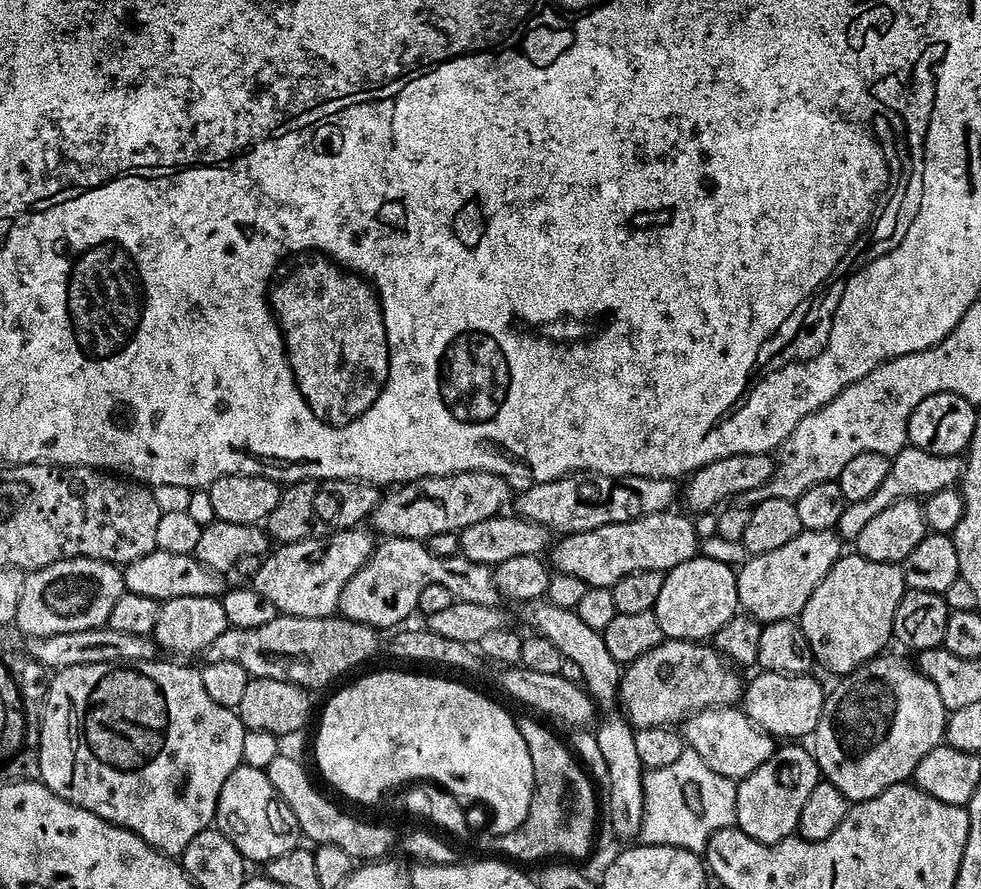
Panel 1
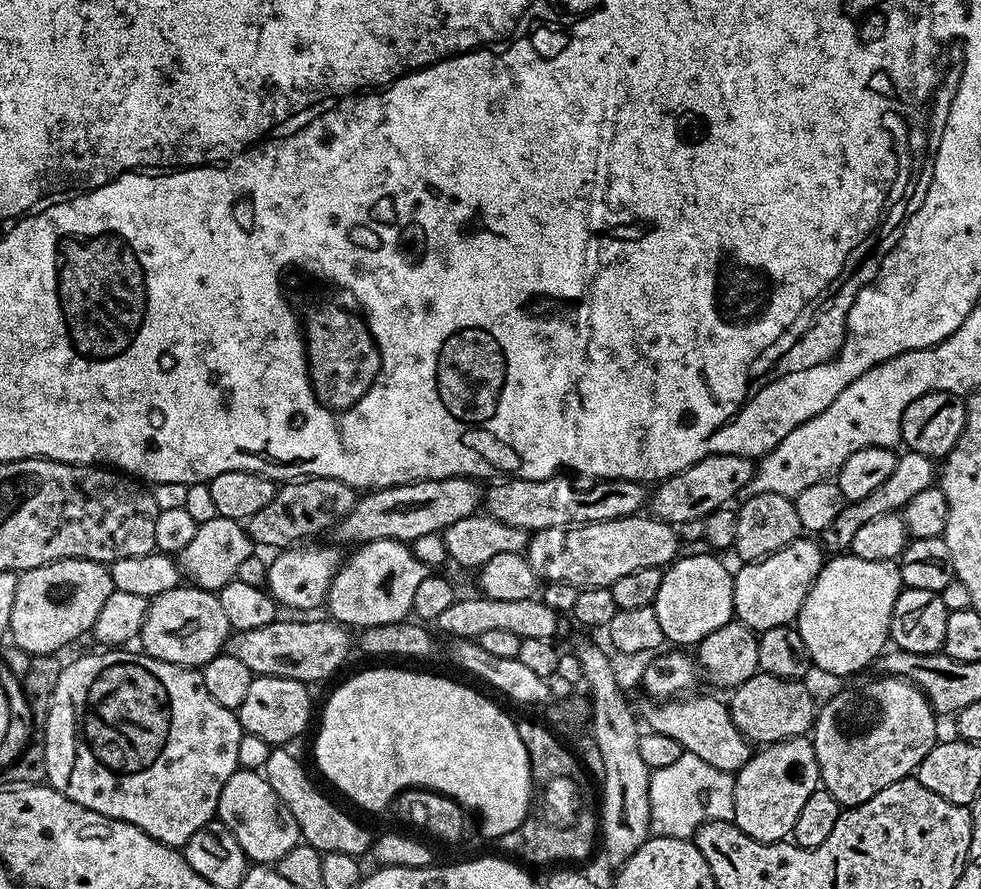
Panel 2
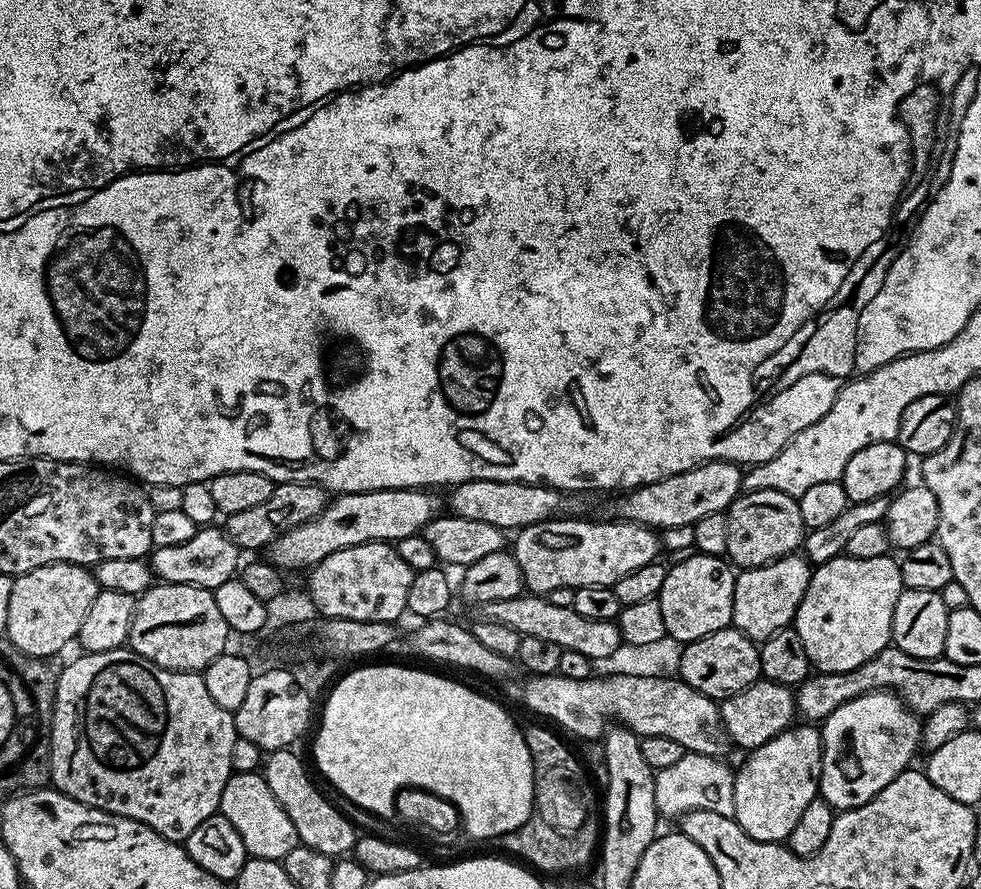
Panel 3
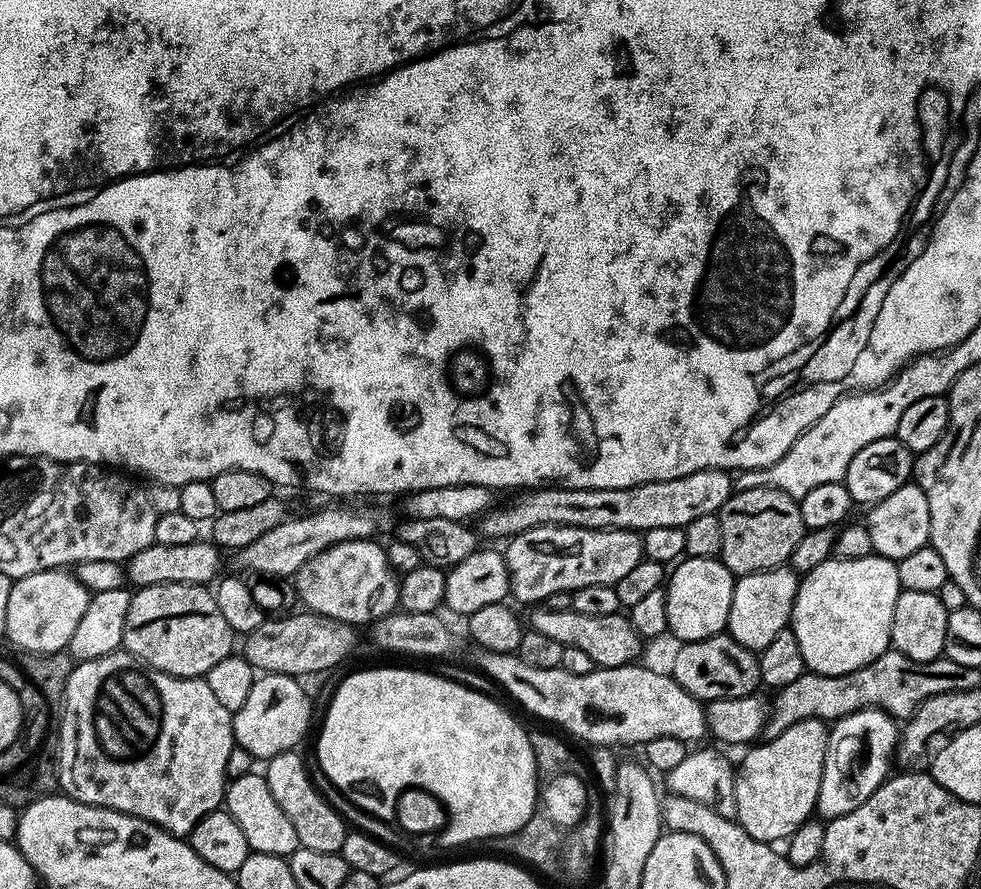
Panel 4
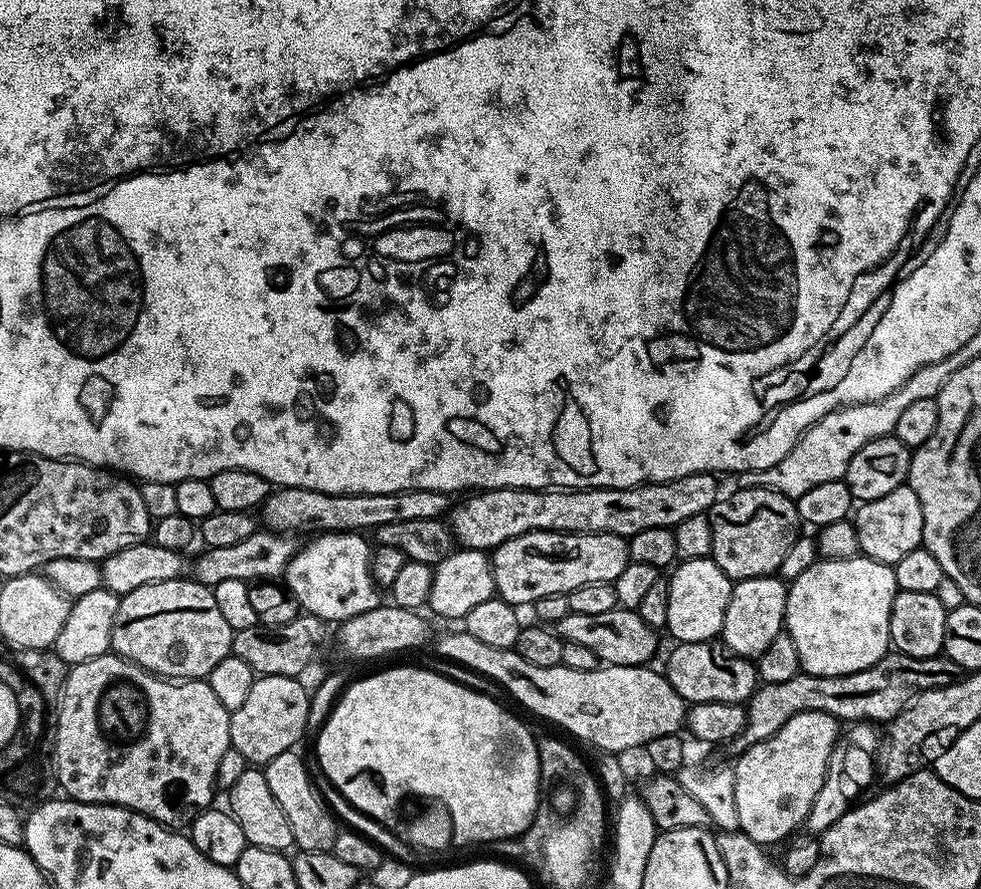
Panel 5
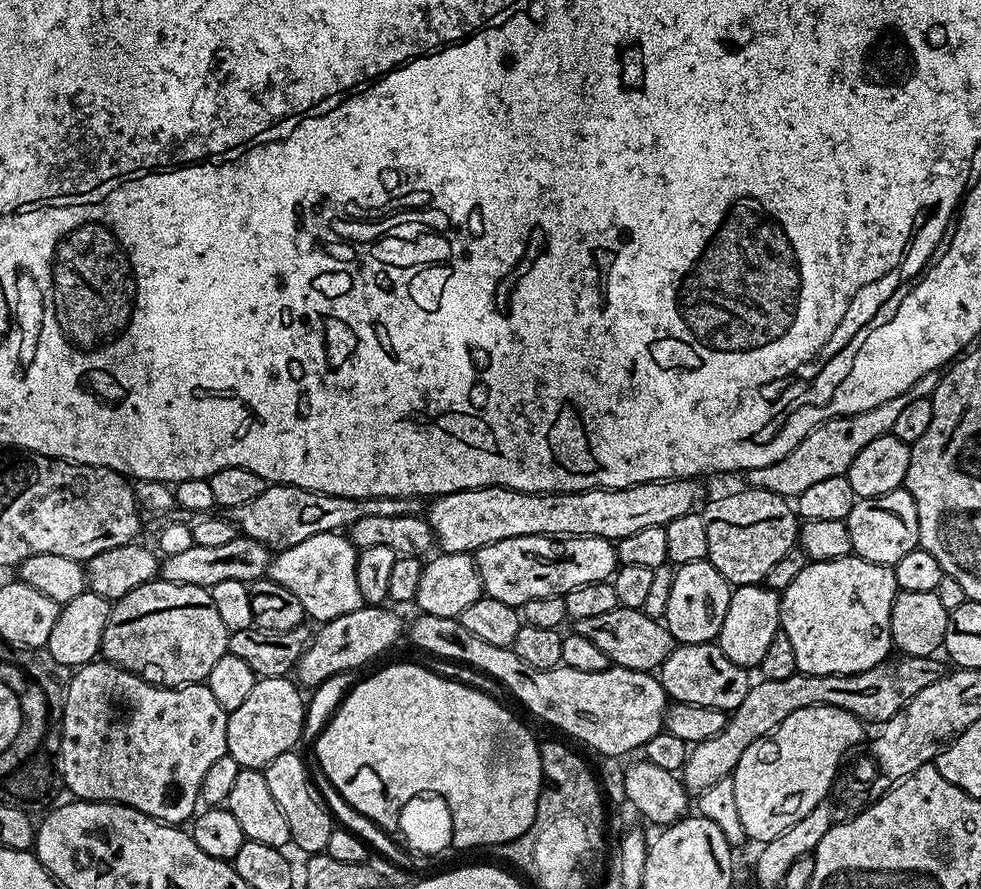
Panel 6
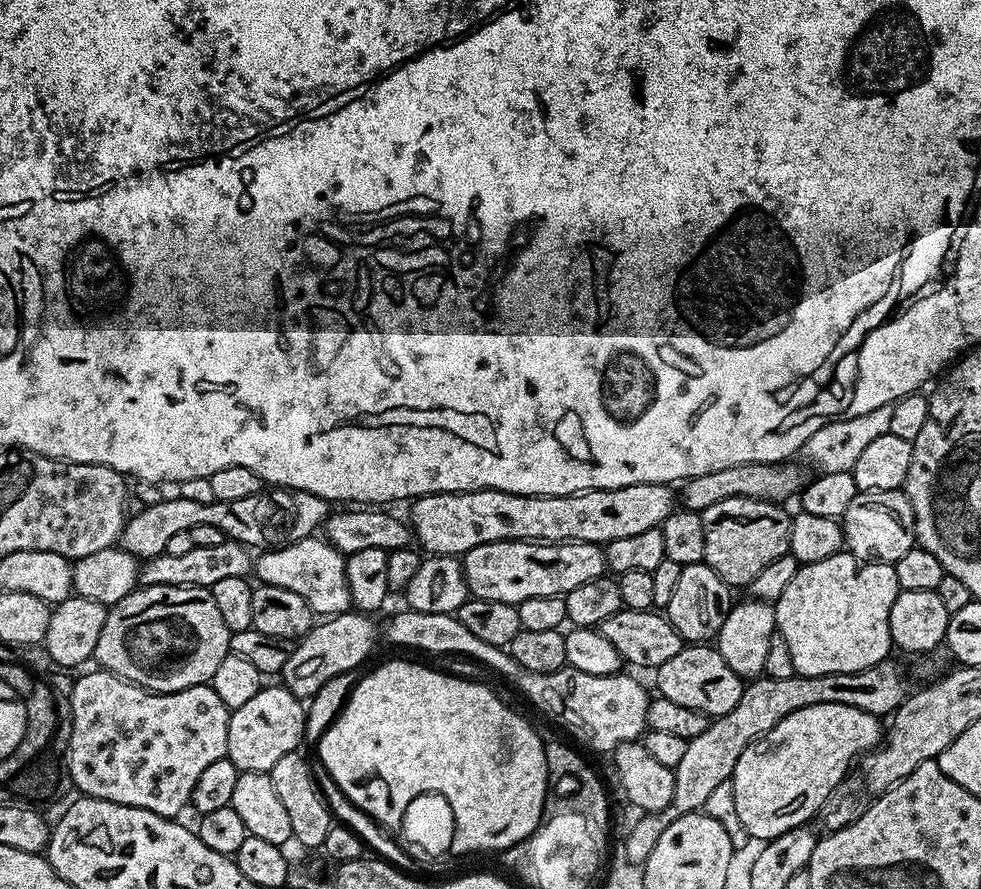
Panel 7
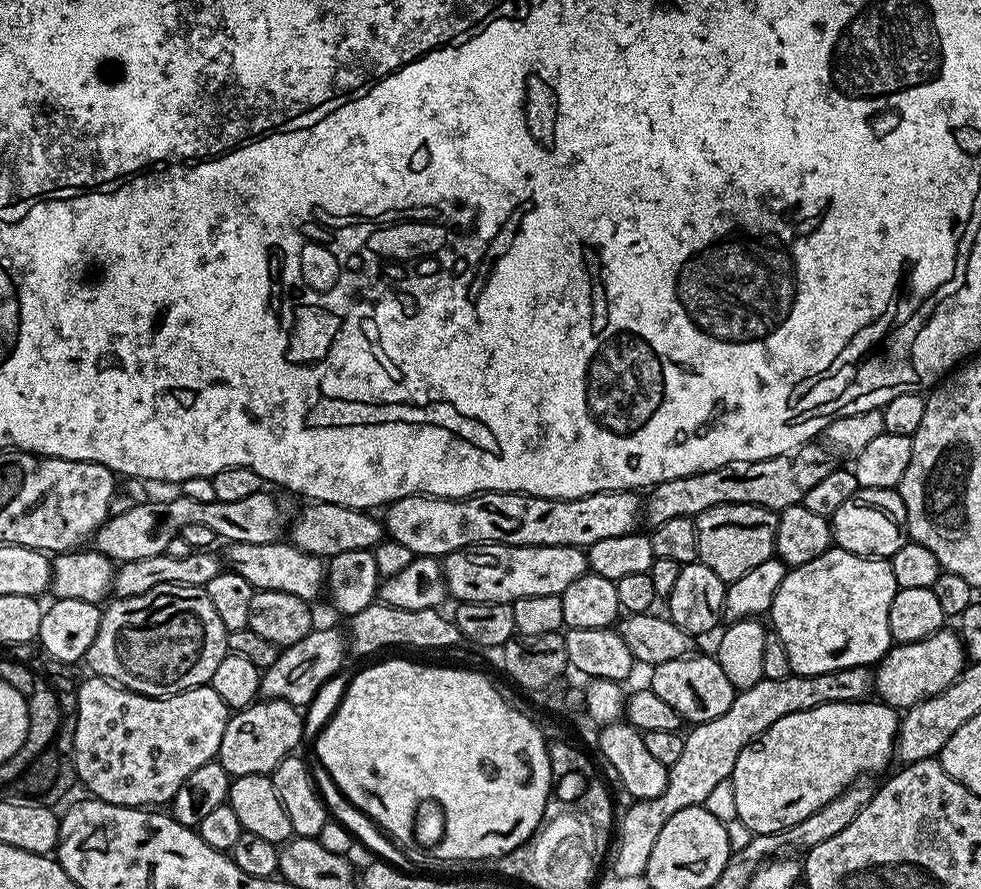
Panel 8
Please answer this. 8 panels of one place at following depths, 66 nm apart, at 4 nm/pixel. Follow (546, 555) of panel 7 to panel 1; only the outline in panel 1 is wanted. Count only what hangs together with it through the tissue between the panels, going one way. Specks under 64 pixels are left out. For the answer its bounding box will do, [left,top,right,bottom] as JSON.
[550,510,698,588]

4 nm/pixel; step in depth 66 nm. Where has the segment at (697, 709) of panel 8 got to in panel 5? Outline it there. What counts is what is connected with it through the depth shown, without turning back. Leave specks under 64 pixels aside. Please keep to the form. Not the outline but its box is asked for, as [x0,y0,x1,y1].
[666,639,758,705]

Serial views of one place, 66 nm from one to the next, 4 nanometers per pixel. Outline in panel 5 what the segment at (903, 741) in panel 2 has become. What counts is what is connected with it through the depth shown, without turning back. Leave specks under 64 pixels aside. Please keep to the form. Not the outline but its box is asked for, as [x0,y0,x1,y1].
[806,722,878,834]

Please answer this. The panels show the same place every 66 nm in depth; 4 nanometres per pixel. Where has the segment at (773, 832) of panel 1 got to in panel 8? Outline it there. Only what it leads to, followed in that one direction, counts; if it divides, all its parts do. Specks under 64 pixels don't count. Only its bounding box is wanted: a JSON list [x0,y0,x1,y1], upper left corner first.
[731,698,900,834]

